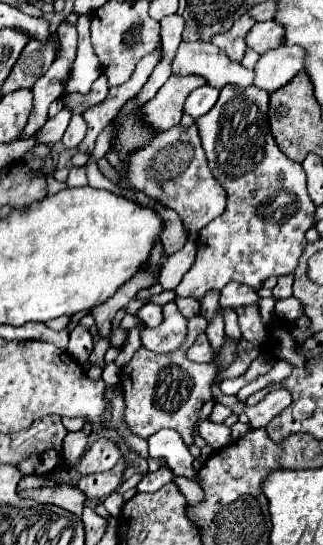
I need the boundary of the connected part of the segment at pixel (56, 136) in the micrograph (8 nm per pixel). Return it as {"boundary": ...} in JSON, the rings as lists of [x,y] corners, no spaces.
{"boundary":[[[65,105],[55,117],[51,117],[51,119],[41,127],[41,131],[39,131],[39,135],[37,135],[37,143],[57,143],[57,141],[61,141],[61,137],[63,137],[63,133],[65,133],[67,125],[69,125],[69,121],[71,121],[71,117],[73,117],[73,111]]]}

